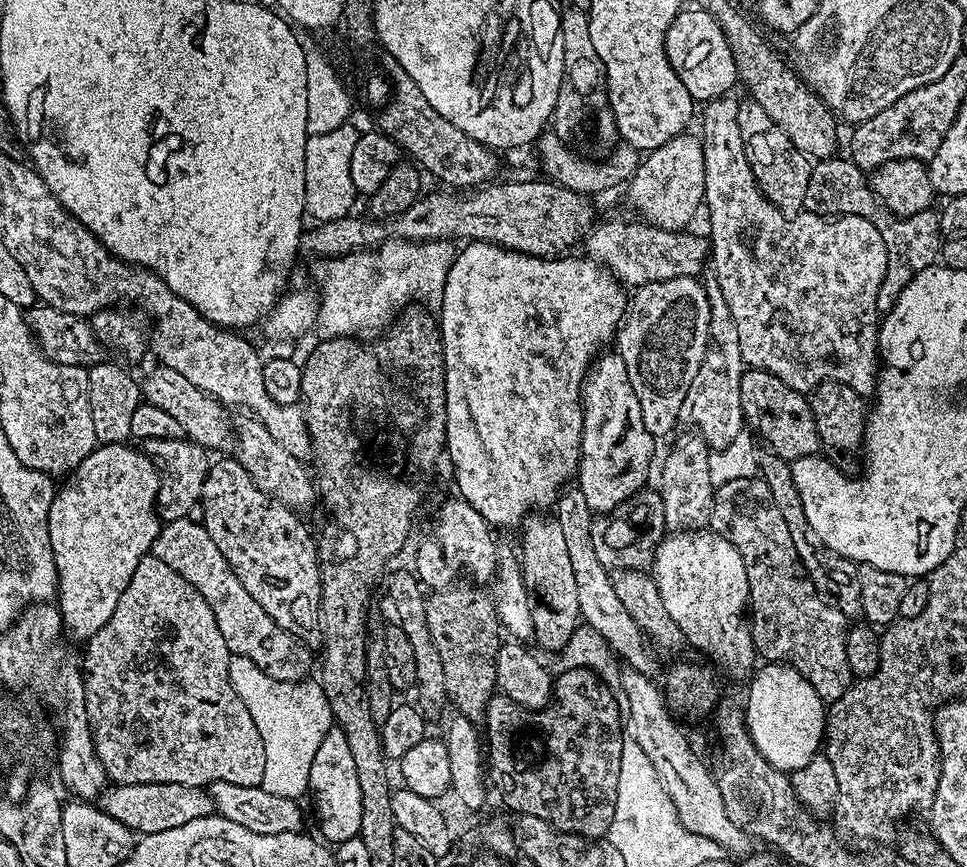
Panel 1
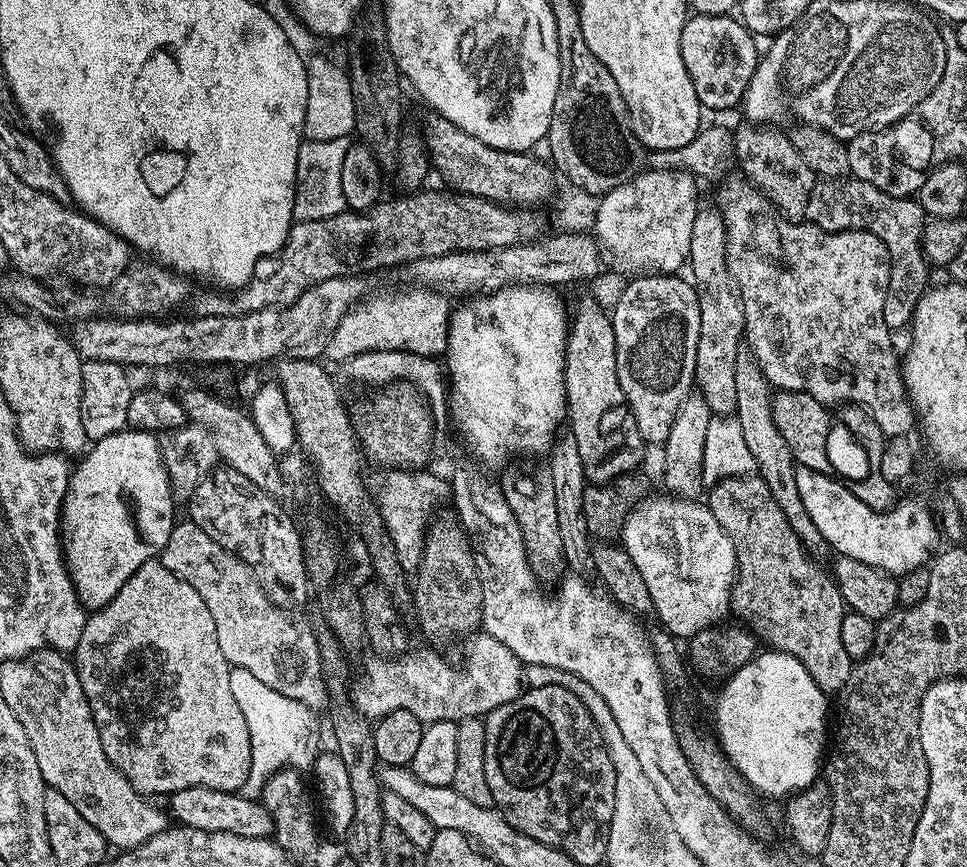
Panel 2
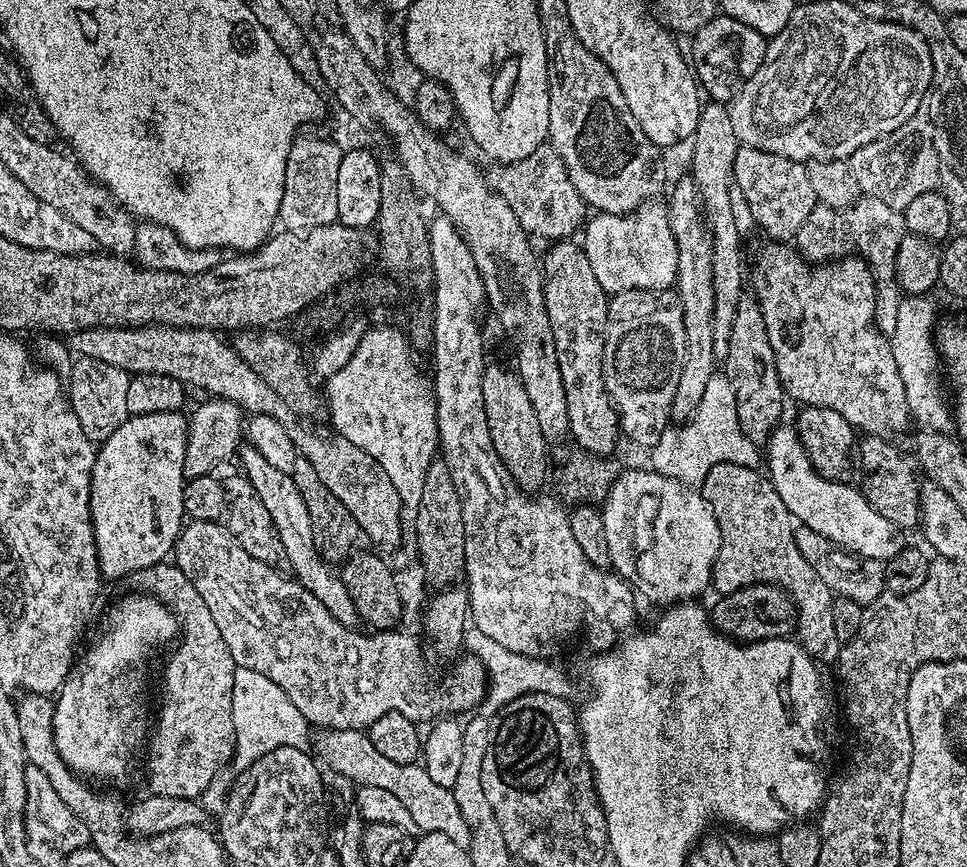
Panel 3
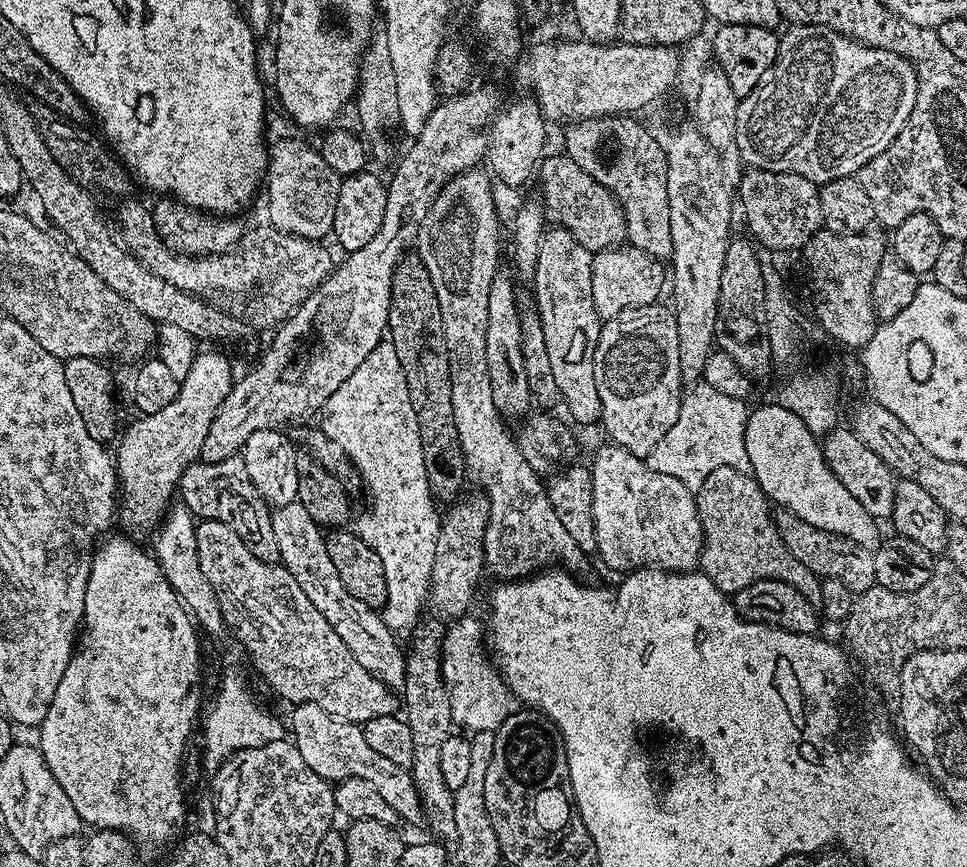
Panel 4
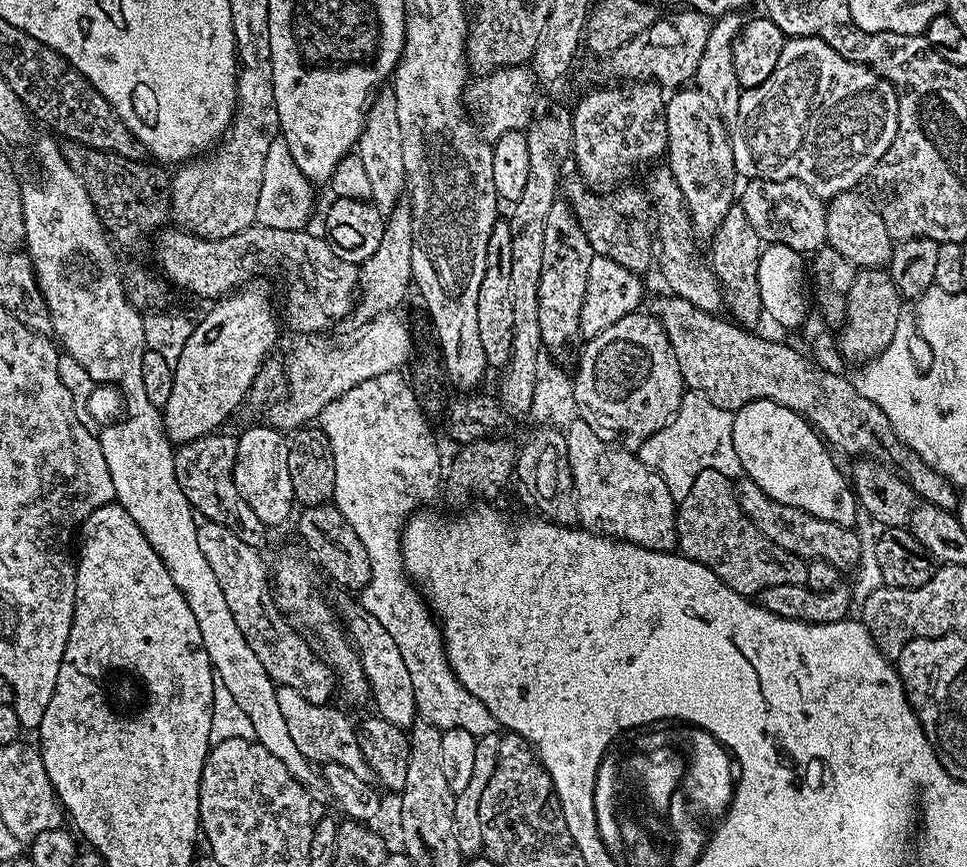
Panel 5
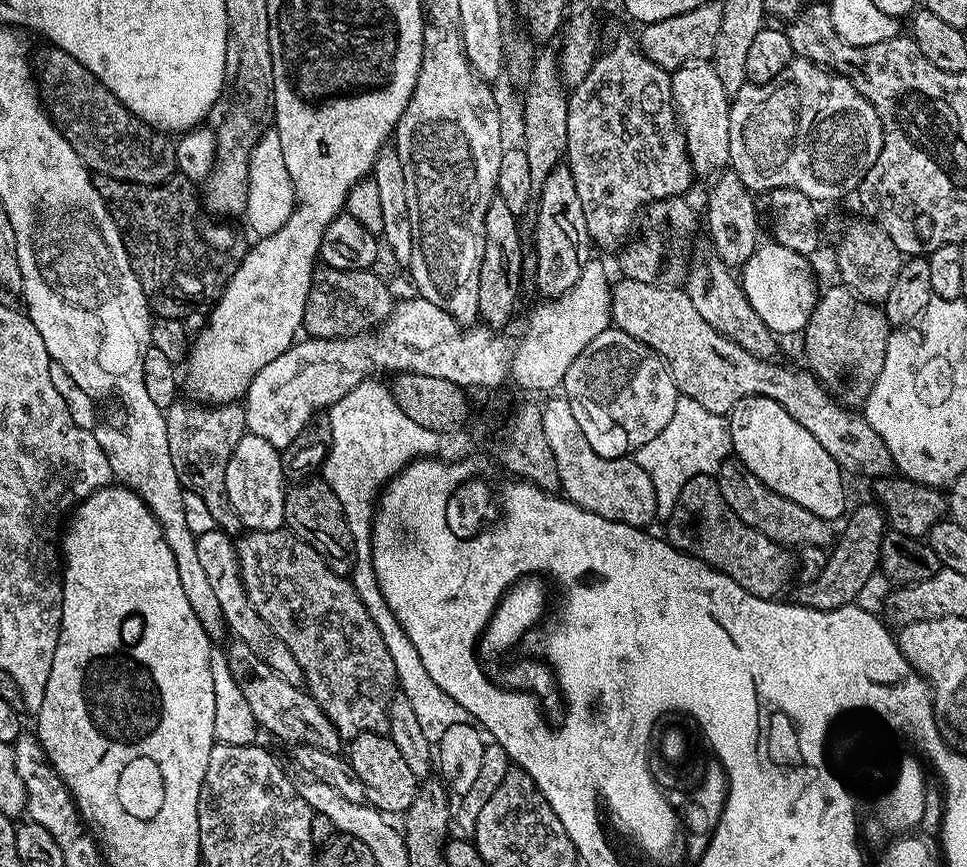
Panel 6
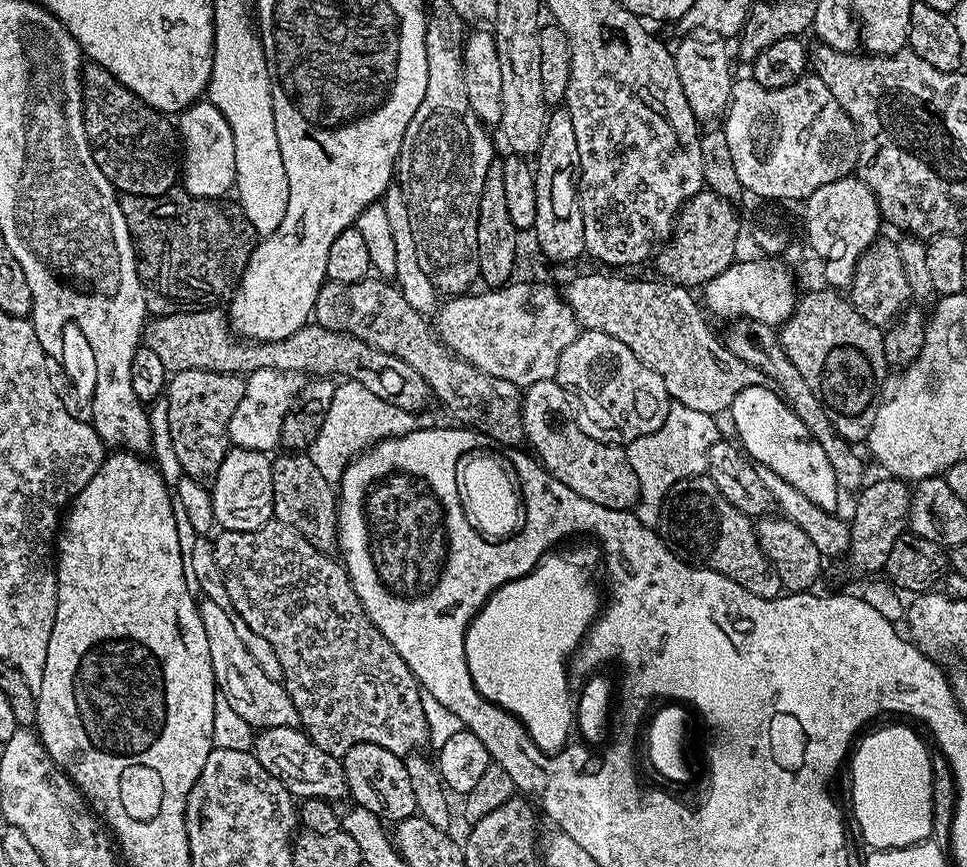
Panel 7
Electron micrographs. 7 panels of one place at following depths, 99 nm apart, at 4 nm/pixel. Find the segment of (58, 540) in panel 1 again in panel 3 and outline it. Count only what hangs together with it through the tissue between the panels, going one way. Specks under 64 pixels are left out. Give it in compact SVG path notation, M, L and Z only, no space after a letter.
M183 411L167 412L166 414L142 414L141 416L129 416L99 445L92 471L90 482L90 518L94 530L94 542L96 543L96 557L100 563L100 575L105 581L120 580L131 577L133 572L140 572L143 568L149 568L155 564L167 561L170 553L175 549L176 540L180 536L180 529L186 520L184 511L184 459L186 458L186 442L188 441L188 416Z

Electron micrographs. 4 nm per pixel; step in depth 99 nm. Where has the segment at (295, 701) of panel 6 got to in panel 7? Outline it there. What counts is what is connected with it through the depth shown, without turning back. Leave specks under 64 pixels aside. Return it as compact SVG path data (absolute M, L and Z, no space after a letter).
M204 598L198 604L202 626L206 626L206 642L210 642L210 662L214 670L217 689L222 690L222 695L230 702L230 707L238 713L241 718L246 718L246 722L251 724L253 729L263 730L265 728L277 728L286 726L295 728L300 723L298 710L294 710L294 702L290 702L290 694L285 690L281 681L274 678L266 678L262 674L262 669L258 667L258 662L254 662L254 657L250 655L250 650L246 650L242 638L238 638L238 633L234 630L234 616L228 608L218 606L218 602Z

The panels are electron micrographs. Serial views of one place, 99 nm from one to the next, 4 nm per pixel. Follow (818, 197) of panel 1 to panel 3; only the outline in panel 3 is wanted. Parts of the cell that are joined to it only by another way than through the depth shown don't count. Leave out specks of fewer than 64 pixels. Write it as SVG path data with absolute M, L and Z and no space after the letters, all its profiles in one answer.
M861 195L859 200L843 210L837 210L818 202L814 210L810 210L806 222L802 222L802 230L798 230L794 238L794 247L809 262L828 262L833 258L843 258L853 254L859 254L867 260L876 278L876 327L885 336L891 338L894 334L894 326L898 326L898 308L902 299L900 284L896 280L896 255L904 235L906 235L906 229L904 213L901 209L886 206L886 202L873 196Z

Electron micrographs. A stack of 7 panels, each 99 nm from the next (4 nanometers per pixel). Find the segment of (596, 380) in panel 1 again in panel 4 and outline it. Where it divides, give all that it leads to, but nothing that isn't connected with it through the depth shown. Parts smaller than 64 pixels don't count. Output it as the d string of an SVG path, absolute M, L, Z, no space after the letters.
M555 226L549 227L545 231L542 238L542 246L538 246L538 266L536 267L536 279L534 287L536 287L536 296L534 295L534 303L536 313L540 315L542 322L542 338L546 338L546 358L550 358L550 371L554 373L554 382L559 399L564 399L564 404L568 407L568 412L580 424L597 423L600 420L601 402L598 398L598 386L594 383L594 350L596 349L596 340L600 336L600 325L602 323L598 310L594 306L594 286L592 285L592 257L593 253L586 250L586 246L582 246L582 242L578 242L578 238L574 238L574 234L570 234L564 228Z

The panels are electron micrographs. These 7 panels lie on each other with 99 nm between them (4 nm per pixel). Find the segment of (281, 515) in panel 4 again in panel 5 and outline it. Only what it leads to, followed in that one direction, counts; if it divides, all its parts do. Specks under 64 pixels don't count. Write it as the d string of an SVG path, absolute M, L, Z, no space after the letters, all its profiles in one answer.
M355 599L344 600L338 604L338 612L345 626L346 634L360 656L373 705L377 705L375 708L377 715L386 718L388 722L393 722L399 728L411 729L418 719L414 687L392 635L380 626L378 620L367 615L365 609Z

